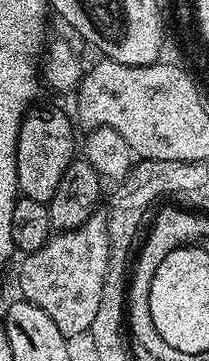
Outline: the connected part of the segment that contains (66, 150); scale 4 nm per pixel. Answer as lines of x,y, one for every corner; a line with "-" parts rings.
36,104
25,114
18,132
16,167
18,168
18,190
21,195
35,202
47,204
62,181
62,172
77,157
78,134
72,131
74,122
56,106

